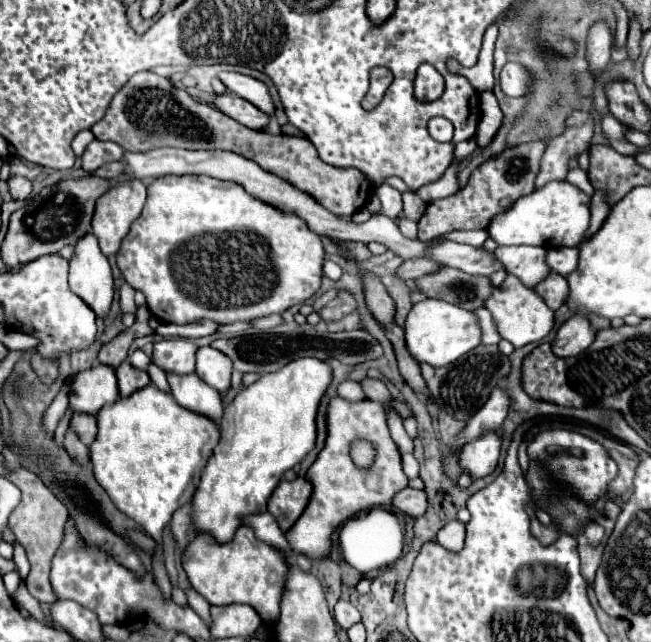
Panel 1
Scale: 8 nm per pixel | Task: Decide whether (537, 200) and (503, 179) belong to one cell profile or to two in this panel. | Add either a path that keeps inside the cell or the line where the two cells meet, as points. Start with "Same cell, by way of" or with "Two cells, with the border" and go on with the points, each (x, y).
Two cells, with the border (486, 229), (491, 223), (492, 217), (509, 210), (515, 203), (515, 200), (524, 195), (529, 195), (535, 189)

